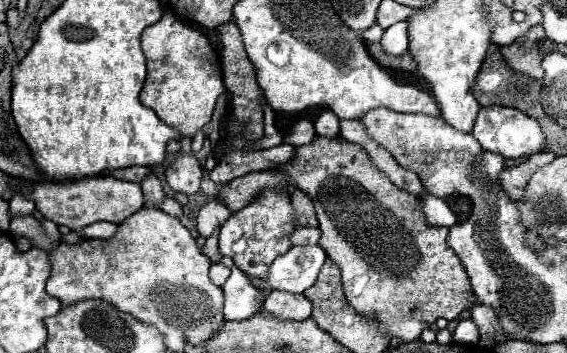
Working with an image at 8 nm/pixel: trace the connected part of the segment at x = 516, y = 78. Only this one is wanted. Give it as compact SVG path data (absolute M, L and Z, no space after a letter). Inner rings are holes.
M492 44L476 78L474 98L478 100L480 106L492 106L492 104L510 106L538 120L538 114L546 114L538 100L540 88L542 88L540 80L528 78L526 74L508 68L504 58L500 56L498 46ZM488 68L496 68L496 74L500 74L500 82L496 88L492 88L492 92L488 92Z

